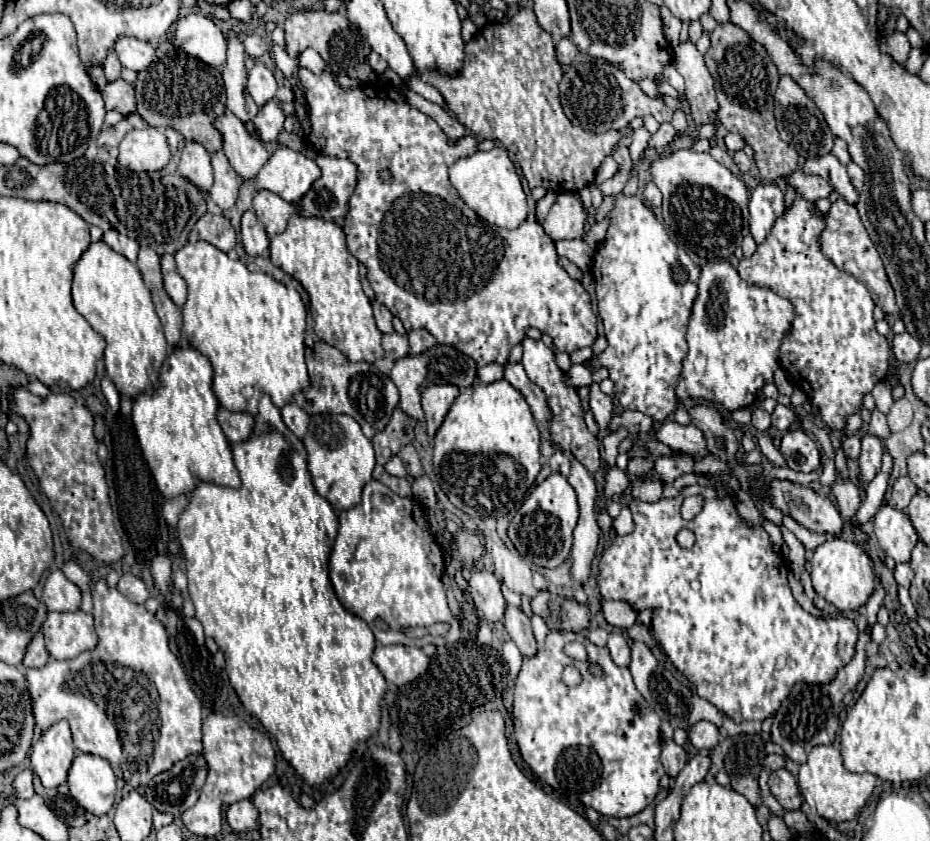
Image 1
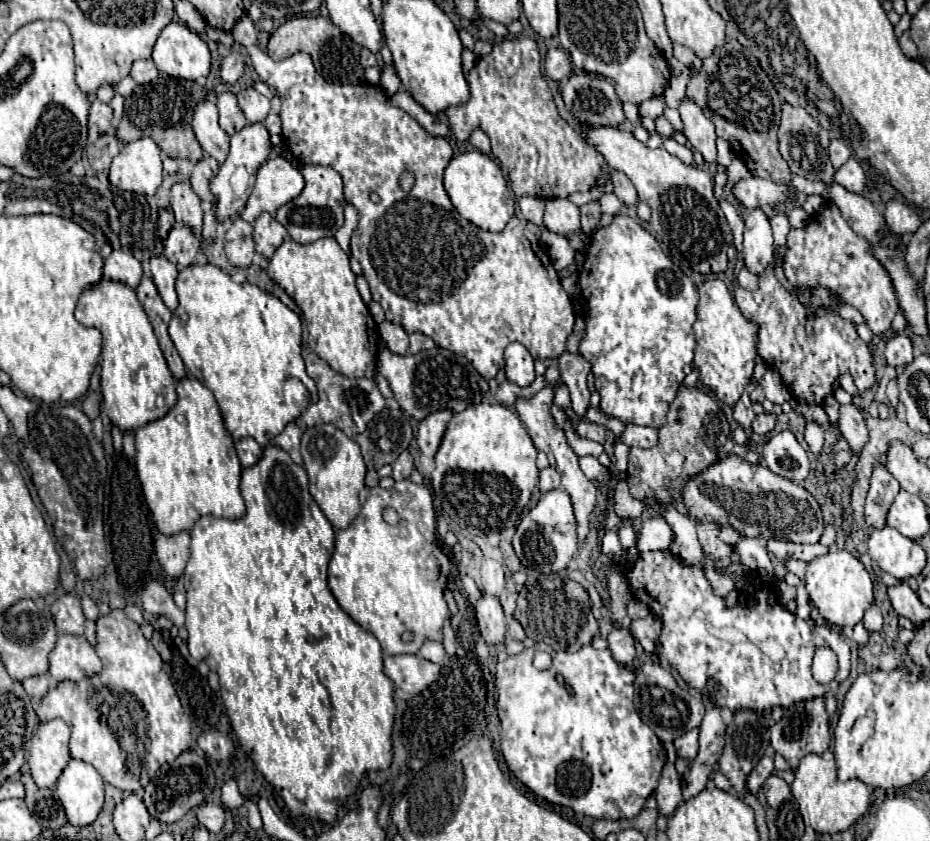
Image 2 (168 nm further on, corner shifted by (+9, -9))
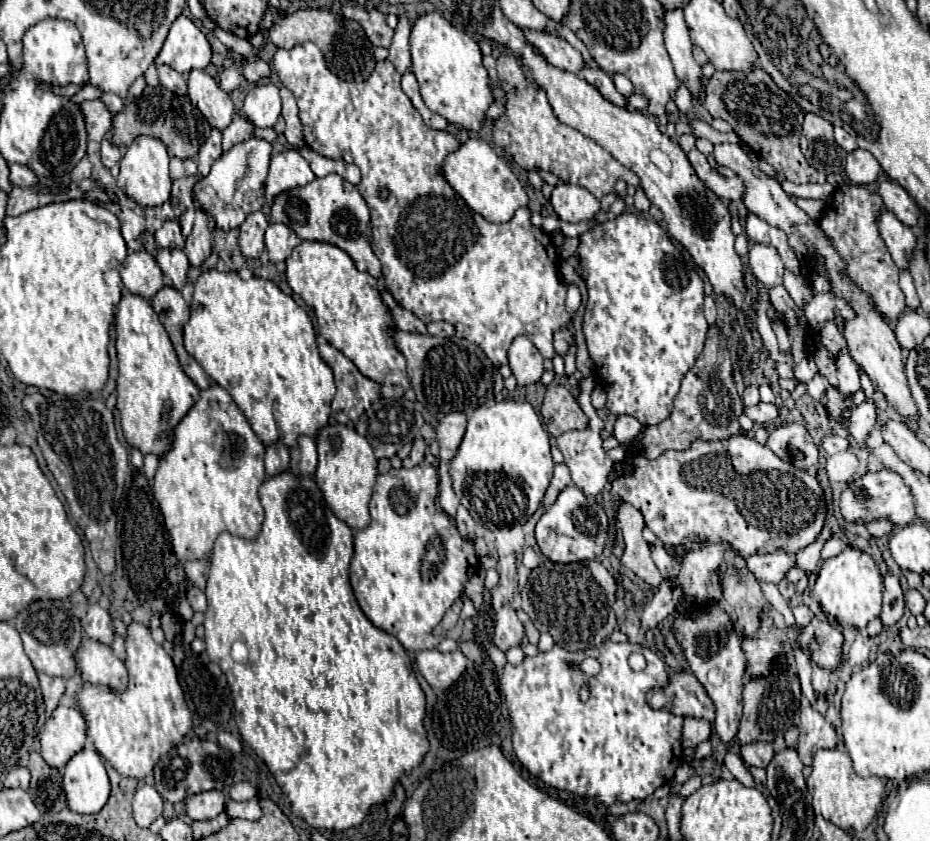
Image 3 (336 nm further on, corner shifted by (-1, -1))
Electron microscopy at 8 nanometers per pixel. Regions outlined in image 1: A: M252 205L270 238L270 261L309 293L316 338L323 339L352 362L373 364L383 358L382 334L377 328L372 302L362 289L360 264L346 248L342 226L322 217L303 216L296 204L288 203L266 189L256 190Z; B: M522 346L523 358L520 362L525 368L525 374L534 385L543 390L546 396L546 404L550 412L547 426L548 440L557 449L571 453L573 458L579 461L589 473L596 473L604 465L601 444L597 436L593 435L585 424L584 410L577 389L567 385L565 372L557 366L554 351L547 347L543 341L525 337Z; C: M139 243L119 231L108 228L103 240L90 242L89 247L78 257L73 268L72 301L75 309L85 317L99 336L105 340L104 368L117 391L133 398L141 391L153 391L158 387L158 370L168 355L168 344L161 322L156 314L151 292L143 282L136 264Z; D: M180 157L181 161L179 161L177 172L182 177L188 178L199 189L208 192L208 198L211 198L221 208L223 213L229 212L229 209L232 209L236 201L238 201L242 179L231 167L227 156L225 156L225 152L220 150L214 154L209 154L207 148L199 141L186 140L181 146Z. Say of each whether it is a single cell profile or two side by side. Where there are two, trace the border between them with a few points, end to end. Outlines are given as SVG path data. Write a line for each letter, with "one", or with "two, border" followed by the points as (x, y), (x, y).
A: two, border (298, 212), (295, 212), (288, 219), (286, 226), (281, 232), (270, 238)
B: one
C: two, border (102, 240), (119, 252), (135, 263)
D: two, border (212, 154), (210, 164), (212, 166), (213, 182), (207, 191)

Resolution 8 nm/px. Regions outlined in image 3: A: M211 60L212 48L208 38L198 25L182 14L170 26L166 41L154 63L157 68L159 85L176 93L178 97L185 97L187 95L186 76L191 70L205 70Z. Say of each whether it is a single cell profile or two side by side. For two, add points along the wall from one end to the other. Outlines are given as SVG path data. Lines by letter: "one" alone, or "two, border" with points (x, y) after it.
A: two, border (156, 61), (169, 65), (185, 76)

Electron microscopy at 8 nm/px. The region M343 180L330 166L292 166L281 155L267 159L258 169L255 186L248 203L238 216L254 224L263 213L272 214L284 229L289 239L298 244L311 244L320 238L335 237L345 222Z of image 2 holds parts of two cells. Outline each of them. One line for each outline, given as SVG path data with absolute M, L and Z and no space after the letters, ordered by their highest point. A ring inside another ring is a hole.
M281 155L267 159L258 169L248 203L238 216L254 224L263 213L275 214L278 208L296 198L304 188L305 176Z
M301 165L305 185L302 192L278 208L275 220L288 231L289 239L298 244L311 244L320 238L335 237L345 222L343 180L330 166Z

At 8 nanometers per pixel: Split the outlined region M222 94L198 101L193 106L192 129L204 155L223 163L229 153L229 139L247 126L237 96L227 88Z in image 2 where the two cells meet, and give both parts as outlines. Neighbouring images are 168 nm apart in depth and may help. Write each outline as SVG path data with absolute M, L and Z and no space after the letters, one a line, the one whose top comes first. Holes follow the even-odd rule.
M227 88L222 89L222 94L215 96L214 101L219 110L219 126L228 134L228 137L236 134L247 126L247 120L238 106L237 96Z
M214 98L198 101L193 106L191 126L204 155L223 163L228 157L230 137L219 126L219 110Z

